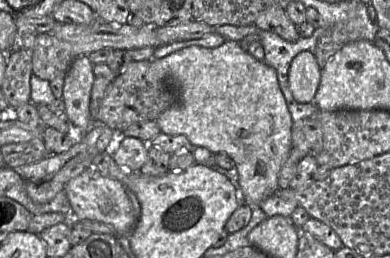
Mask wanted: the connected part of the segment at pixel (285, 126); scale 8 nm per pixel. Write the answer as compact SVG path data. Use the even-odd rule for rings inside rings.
M225 40L216 48L191 46L160 59L152 59L154 67L163 69L177 90L177 101L156 120L161 131L169 135L184 135L196 147L205 147L212 153L226 153L235 162L240 194L250 206L259 206L278 189L282 165L292 148L292 119L277 73L264 61L254 58L239 42Z

